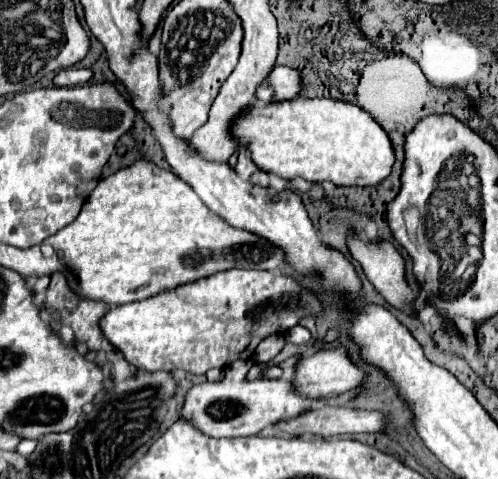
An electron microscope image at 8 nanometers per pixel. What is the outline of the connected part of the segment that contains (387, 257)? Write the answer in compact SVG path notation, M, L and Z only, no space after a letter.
M358 234L348 238L348 246L352 258L362 264L366 278L386 298L386 302L394 308L412 312L416 294L404 280L404 258L398 254L398 250L394 250L390 242L378 242L376 246L370 246L362 242Z

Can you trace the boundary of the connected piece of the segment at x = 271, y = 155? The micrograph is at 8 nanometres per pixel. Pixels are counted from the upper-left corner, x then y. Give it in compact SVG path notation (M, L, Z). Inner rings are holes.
M294 98L266 106L248 106L230 124L230 136L238 146L244 144L244 148L248 148L252 162L262 172L272 172L284 180L300 176L308 182L332 182L336 186L374 186L390 174L394 164L392 144L386 132L374 122L374 118L354 104L332 98Z

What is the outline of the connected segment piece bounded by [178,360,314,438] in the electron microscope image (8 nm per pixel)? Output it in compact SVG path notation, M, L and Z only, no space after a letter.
M236 360L226 368L226 376L220 382L202 382L186 392L184 406L180 410L180 420L190 422L196 430L212 438L238 438L258 434L262 428L272 426L280 420L298 416L310 410L310 398L302 398L292 390L292 384L284 378L280 380L246 380L248 362Z

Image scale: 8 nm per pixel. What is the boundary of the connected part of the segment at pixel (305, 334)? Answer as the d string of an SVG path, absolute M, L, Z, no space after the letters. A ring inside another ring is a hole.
M296 326L296 328L290 328L290 330L284 334L284 338L286 338L286 342L292 342L292 344L296 344L296 346L302 346L302 344L306 344L306 342L312 338L312 334L310 334L306 328Z

